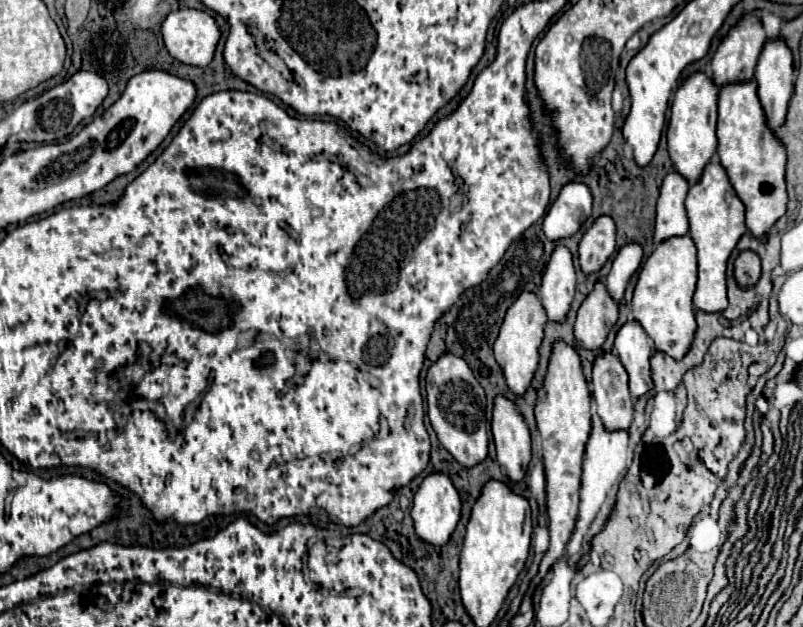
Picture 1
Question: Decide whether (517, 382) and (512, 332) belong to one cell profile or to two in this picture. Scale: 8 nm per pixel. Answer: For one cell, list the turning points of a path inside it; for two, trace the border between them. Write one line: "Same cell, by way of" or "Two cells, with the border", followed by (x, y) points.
Same cell, by way of (517, 357)

